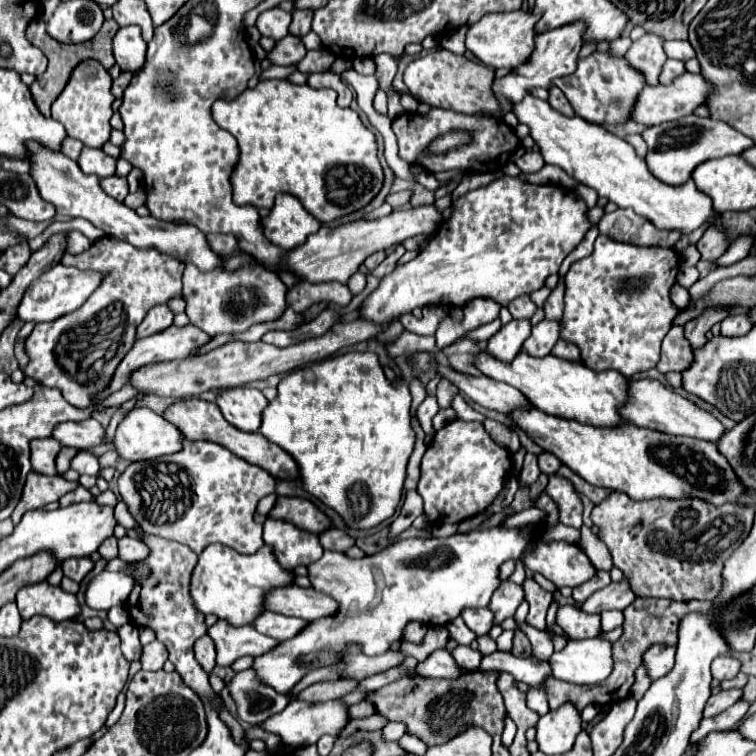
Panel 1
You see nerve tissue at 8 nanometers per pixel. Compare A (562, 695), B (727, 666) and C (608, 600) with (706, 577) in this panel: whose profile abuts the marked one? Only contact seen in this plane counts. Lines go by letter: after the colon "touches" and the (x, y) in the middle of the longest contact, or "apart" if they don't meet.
A: touches (675, 599)
B: apart
C: touches (631, 585)

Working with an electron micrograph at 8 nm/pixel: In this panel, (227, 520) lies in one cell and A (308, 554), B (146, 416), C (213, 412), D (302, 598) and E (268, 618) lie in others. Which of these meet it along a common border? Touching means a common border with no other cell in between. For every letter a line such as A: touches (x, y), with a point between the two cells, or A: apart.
A: touches (261, 534)
B: touches (161, 455)
C: touches (234, 454)
D: apart
E: apart

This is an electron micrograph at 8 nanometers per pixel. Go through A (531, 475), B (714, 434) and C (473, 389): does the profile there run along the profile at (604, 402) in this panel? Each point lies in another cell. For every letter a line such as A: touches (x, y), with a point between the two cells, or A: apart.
A: apart
B: touches (626, 401)
C: touches (513, 386)

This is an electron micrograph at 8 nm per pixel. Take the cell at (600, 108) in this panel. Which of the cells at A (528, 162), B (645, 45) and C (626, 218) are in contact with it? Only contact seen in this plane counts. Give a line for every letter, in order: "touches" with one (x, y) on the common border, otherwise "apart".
A: apart
B: touches (635, 70)
C: apart

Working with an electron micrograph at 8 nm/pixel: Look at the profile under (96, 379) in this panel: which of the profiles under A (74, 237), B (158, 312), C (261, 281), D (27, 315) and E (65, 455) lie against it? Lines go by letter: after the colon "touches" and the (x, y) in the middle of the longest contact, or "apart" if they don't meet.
A: touches (80, 252)
B: touches (145, 315)
C: touches (181, 281)
D: touches (86, 298)
E: apart

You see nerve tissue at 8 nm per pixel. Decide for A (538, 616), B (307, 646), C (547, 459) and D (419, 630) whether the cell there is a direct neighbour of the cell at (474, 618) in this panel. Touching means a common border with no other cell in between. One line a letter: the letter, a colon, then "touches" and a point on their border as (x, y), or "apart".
A: apart
B: touches (472, 607)
C: apart
D: apart

